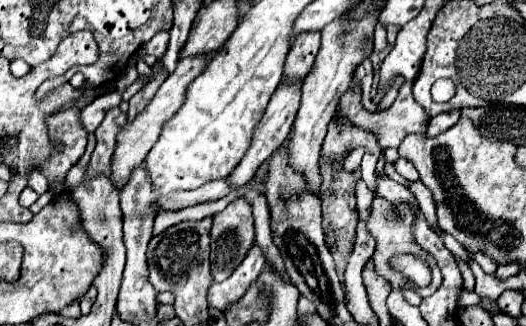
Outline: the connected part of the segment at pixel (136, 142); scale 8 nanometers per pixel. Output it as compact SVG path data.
M193 56L193 58L185 58L185 60L179 60L175 72L169 74L169 78L161 84L161 88L157 90L157 94L151 98L151 102L147 104L147 108L141 112L141 116L135 116L135 120L127 120L123 130L117 134L117 146L115 146L115 154L113 154L113 162L111 162L111 182L115 184L117 190L121 190L129 178L131 178L131 172L143 164L147 152L151 150L151 146L155 144L161 128L163 128L163 122L167 122L169 116L173 116L179 106L183 104L185 100L185 90L187 86L195 80L195 76L201 74L201 70L207 66L209 58L207 56Z

